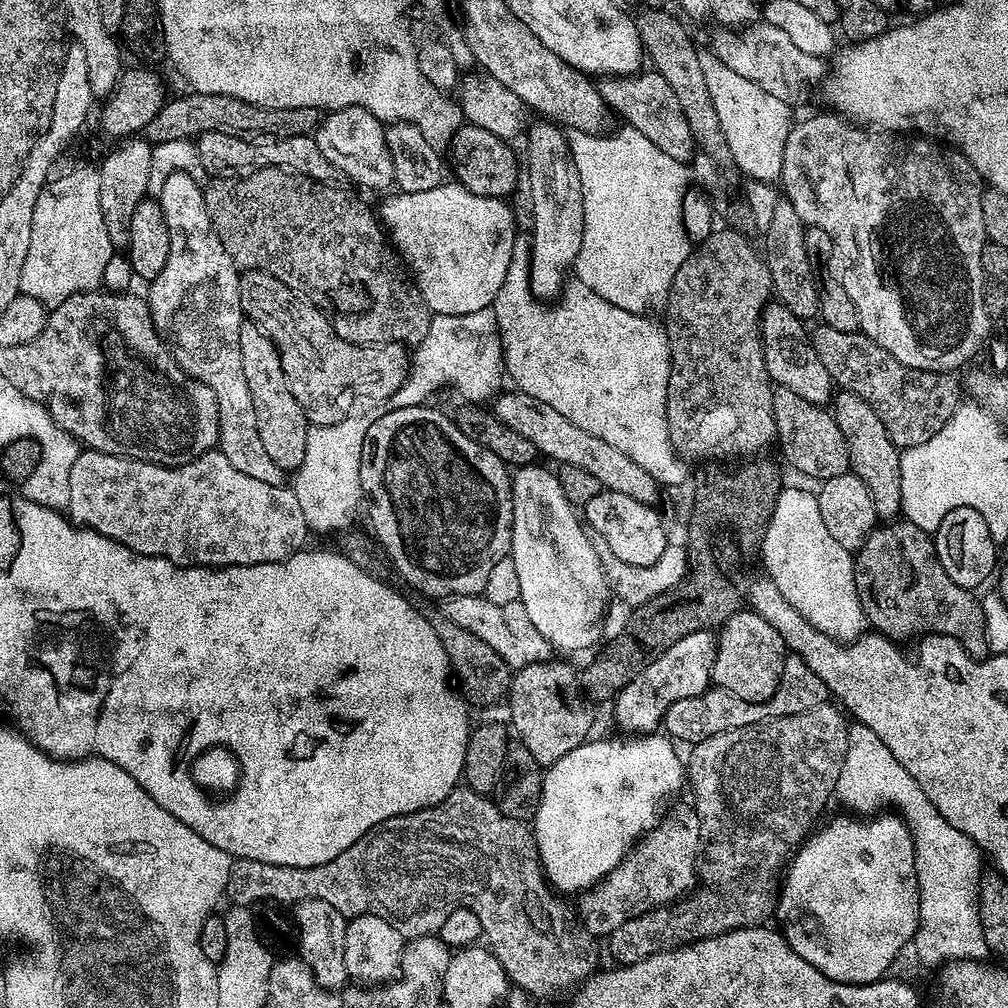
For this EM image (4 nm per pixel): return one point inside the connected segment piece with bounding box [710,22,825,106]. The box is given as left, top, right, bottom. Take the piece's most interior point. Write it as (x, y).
(767, 56)

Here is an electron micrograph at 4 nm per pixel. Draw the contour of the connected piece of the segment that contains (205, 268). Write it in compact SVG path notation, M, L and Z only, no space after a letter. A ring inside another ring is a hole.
M187 171L175 172L166 178L158 195L158 203L166 218L166 230L170 230L170 258L166 258L166 266L162 266L162 274L158 274L147 285L146 299L152 321L157 332L164 337L176 365L210 388L218 404L220 419L220 442L218 451L226 454L230 466L242 470L249 478L258 478L258 482L270 482L270 486L285 486L286 472L274 462L270 462L270 454L262 447L262 438L258 434L258 418L254 418L254 402L250 402L250 390L246 386L246 374L242 374L242 350L238 346L240 326L245 323L246 312L242 307L242 289L240 272L236 264L226 254L222 242L218 242L218 234L210 222L210 214L206 210L204 188L196 185Z

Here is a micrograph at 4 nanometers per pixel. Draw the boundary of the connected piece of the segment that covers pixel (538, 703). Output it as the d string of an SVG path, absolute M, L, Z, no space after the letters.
M545 658L538 664L515 669L506 695L507 704L512 715L511 731L542 766L563 760L570 750L589 739L593 705L582 695L582 680L578 672L560 660Z

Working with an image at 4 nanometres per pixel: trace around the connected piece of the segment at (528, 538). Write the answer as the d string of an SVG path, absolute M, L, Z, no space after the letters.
M539 463L526 464L511 473L510 555L518 570L519 601L545 645L580 652L600 640L600 619L610 601L608 579L586 538L577 509L562 494L559 475L540 467Z

